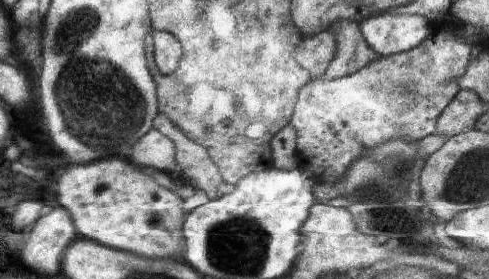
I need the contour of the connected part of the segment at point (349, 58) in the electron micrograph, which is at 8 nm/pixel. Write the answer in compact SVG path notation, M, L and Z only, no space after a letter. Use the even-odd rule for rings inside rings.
M344 19L334 23L327 31L336 41L336 57L324 73L326 80L352 75L380 59L379 54L366 43L359 22Z

